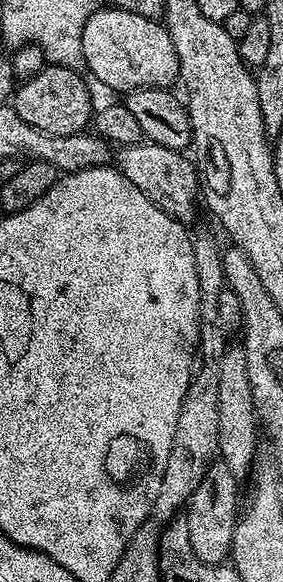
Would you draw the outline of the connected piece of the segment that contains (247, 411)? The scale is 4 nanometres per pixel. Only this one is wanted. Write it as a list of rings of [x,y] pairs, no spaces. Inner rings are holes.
[[[228,345],[220,362],[221,378],[218,389],[217,436],[219,437],[218,457],[229,464],[229,472],[237,480],[252,473],[255,462],[255,449],[259,446],[257,426],[257,411],[253,400],[253,388],[249,384],[249,368],[245,362],[245,352],[242,345]],[[252,465],[252,466],[251,466]]]

